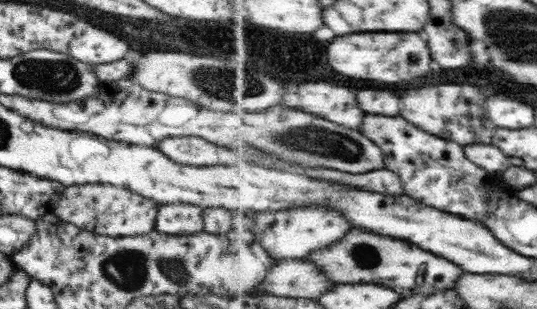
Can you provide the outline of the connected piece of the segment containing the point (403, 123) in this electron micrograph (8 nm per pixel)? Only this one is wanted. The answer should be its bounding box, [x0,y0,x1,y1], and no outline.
[360,114,493,223]

